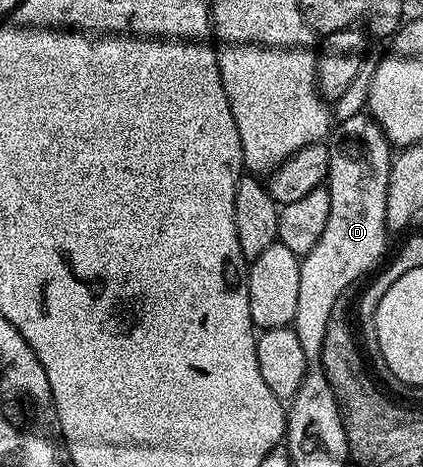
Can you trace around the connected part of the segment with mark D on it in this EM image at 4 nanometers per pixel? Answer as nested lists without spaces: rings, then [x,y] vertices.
[[[361,112],[347,117],[342,124],[340,121],[332,129],[328,141],[327,181],[331,214],[327,214],[327,226],[323,226],[319,242],[315,242],[312,250],[300,257],[299,303],[295,305],[291,326],[295,334],[299,334],[299,343],[310,362],[320,361],[327,322],[335,306],[342,303],[341,295],[345,288],[351,287],[360,276],[368,277],[382,263],[381,255],[385,252],[387,186],[395,152],[376,120]]]

